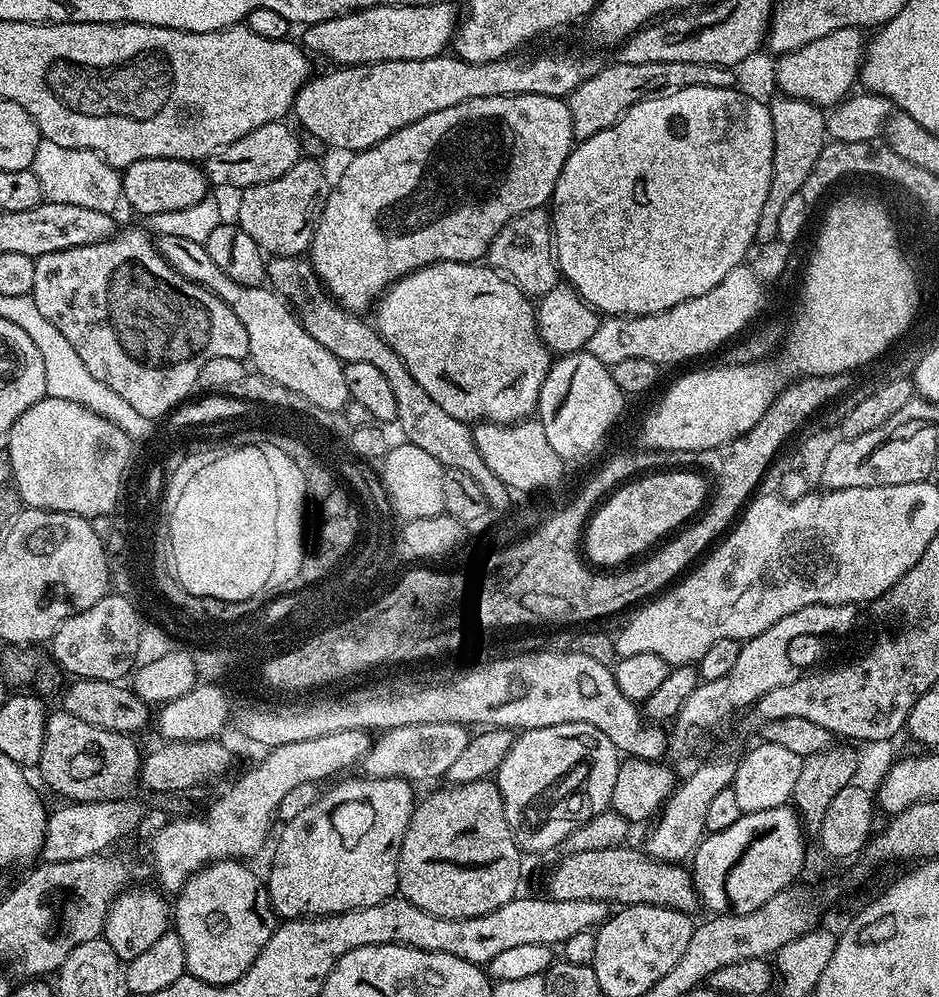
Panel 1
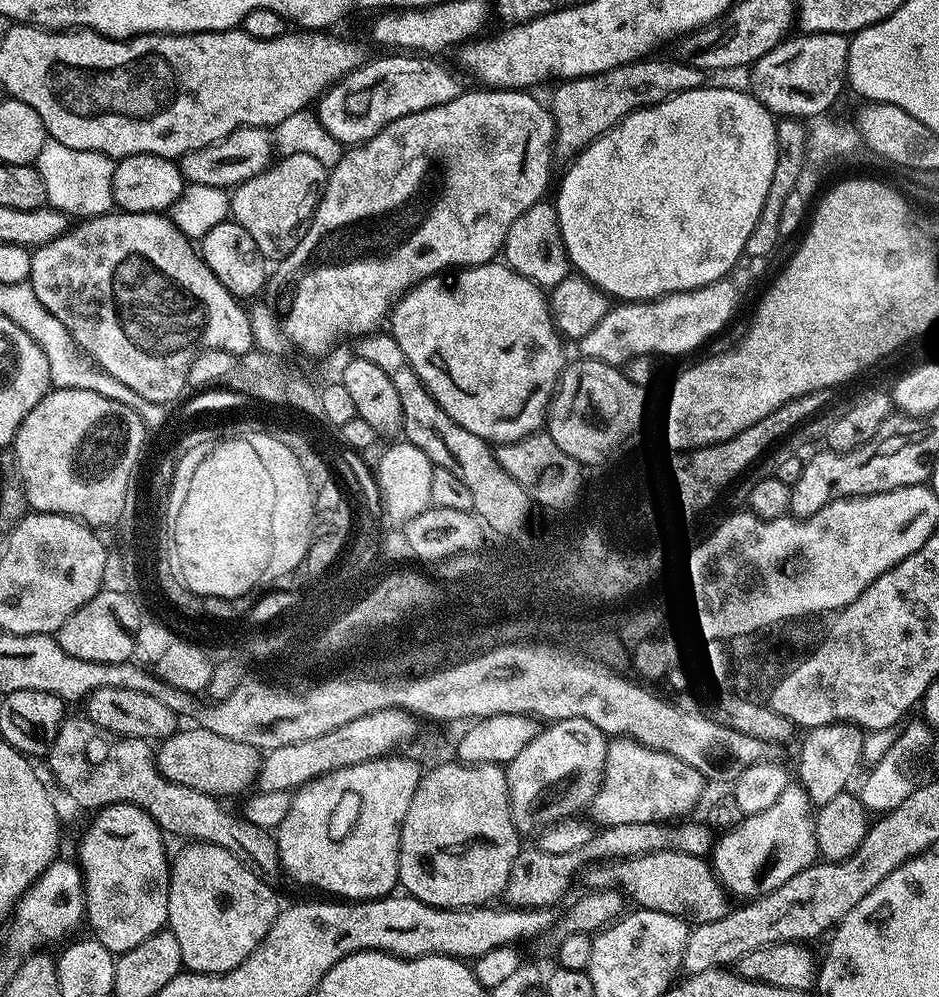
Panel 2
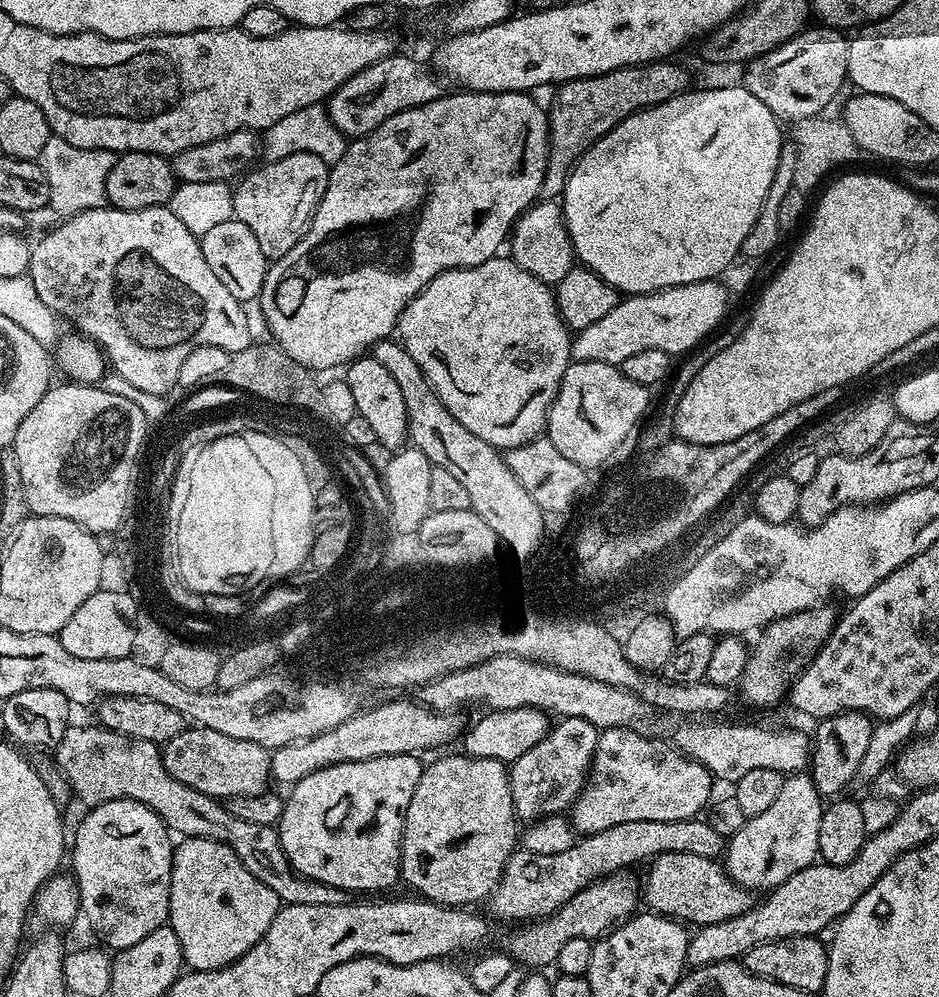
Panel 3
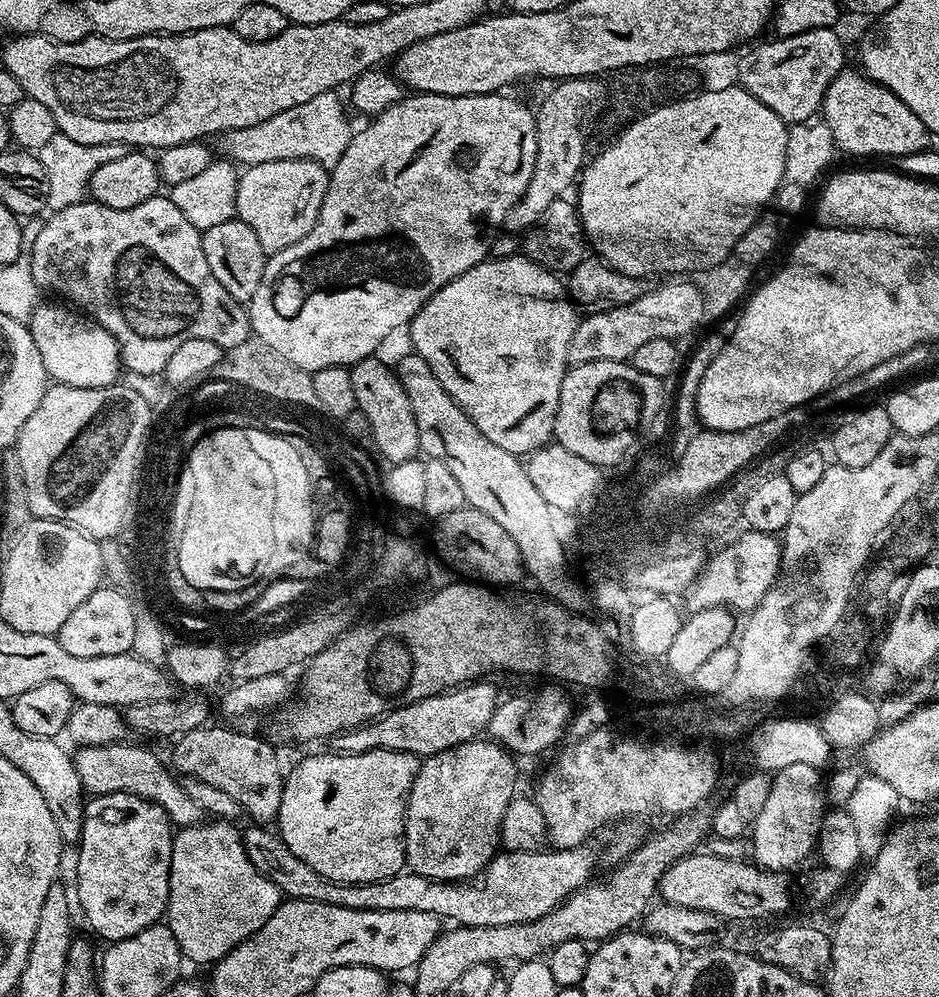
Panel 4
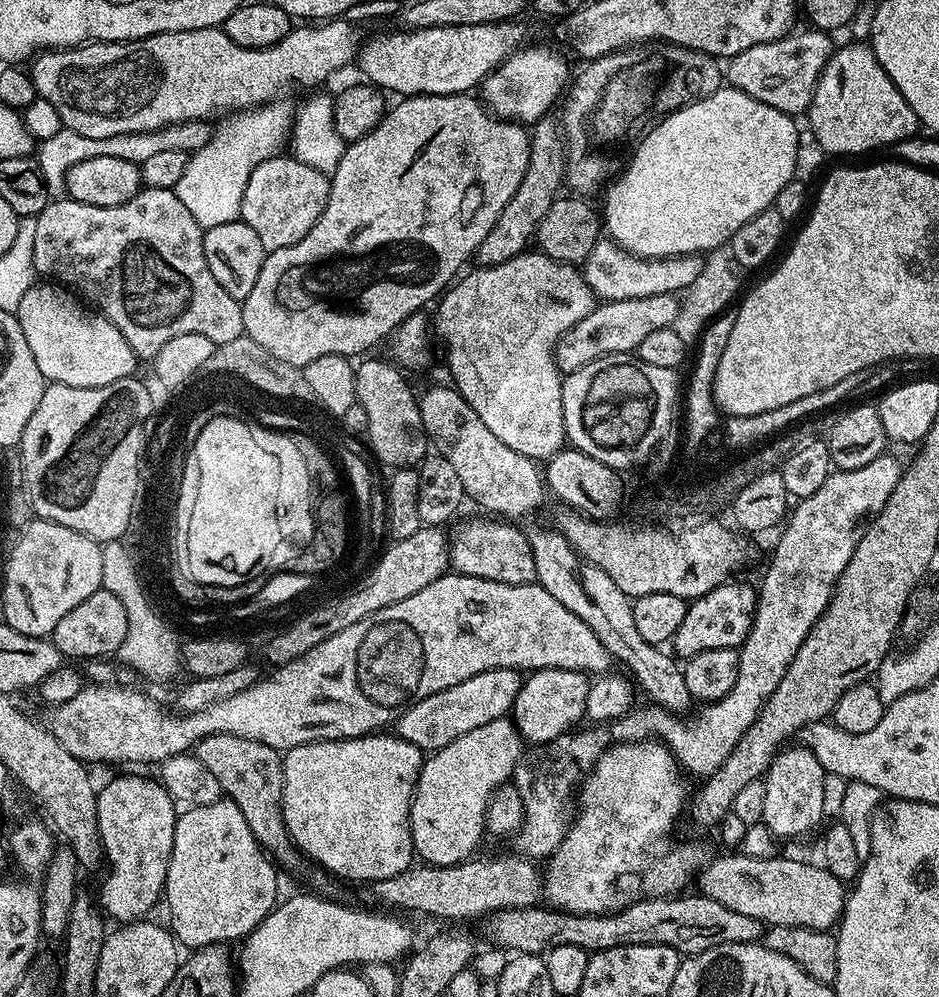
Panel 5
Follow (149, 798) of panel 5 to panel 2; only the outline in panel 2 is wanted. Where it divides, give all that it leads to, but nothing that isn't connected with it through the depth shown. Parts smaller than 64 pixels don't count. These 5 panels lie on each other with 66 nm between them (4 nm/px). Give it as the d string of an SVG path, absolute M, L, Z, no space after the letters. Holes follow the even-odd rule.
M112 804L108 808L101 808L95 813L96 821L89 828L88 833L84 836L84 842L80 846L80 858L78 864L83 871L84 894L87 900L87 927L92 927L91 935L95 940L100 942L102 946L106 946L108 951L115 954L125 952L126 950L134 950L134 946L142 946L142 942L146 942L146 938L150 938L155 932L161 931L168 923L168 878L170 875L170 856L168 860L168 852L164 849L165 833L160 831L160 827L154 822L154 818L149 812L142 811L138 806L133 804Z

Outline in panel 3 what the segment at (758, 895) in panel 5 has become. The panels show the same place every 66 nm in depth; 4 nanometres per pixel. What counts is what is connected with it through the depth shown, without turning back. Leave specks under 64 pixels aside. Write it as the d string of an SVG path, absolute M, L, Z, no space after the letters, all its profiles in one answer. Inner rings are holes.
M662 853L647 865L649 868L644 880L642 876L643 903L651 911L688 926L726 922L738 914L746 914L754 903L753 889L743 888L718 864L715 859L699 857L698 854Z

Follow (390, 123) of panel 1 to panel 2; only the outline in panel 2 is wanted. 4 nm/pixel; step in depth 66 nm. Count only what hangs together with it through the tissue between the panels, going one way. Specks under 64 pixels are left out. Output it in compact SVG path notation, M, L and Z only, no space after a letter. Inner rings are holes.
M380 54L377 60L369 59L367 62L360 65L359 68L354 69L353 72L348 72L341 78L337 80L332 87L325 89L323 95L320 96L318 103L315 105L314 113L317 119L320 120L322 126L332 135L337 142L343 146L355 146L357 144L365 144L370 138L374 138L374 134L378 134L386 126L390 126L390 122L394 122L398 118L406 118L406 114L418 114L418 110L430 110L434 106L442 106L446 102L450 102L456 96L459 96L462 91L462 85L460 85L460 80L447 68L444 64L439 64L439 59L436 58L425 58L420 54Z

